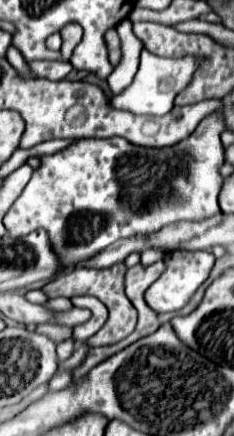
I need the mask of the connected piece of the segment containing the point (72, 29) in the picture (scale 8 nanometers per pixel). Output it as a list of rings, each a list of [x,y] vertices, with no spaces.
[[[70,23],[60,31],[62,38],[61,46],[61,60],[69,62],[75,46],[81,42],[81,34],[79,34],[79,25],[76,23]]]

